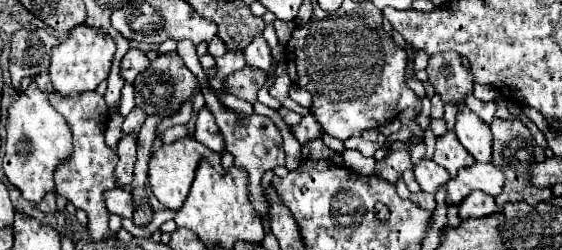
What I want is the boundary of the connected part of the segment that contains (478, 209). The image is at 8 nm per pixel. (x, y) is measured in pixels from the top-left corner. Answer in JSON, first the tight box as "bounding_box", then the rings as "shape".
{"bounding_box":[460,192,500,220],"shape":[[[472,192],[462,204],[460,204],[460,220],[466,220],[466,218],[484,218],[484,216],[490,216],[490,214],[496,214],[500,208],[496,206],[494,198],[490,198],[488,194],[482,194],[482,192]]]}

